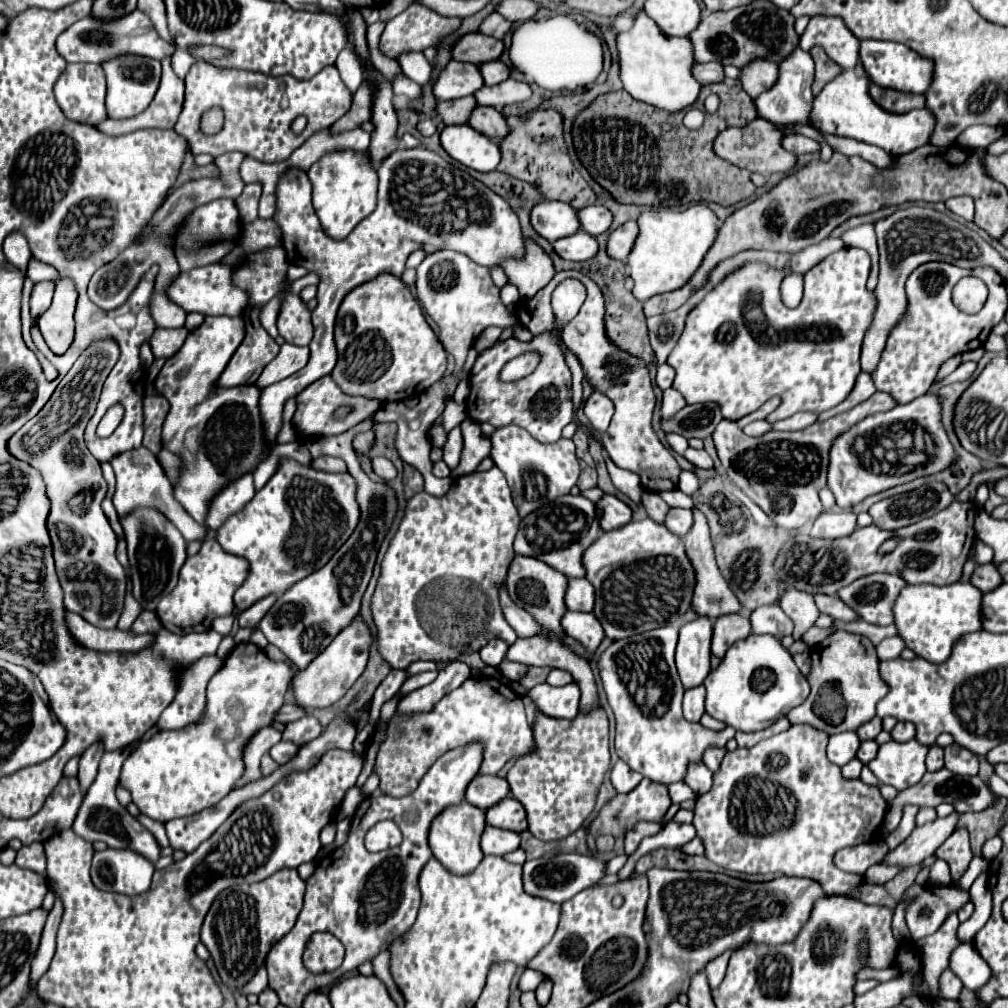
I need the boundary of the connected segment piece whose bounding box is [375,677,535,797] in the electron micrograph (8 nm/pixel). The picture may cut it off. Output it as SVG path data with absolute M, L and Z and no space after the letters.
M469 677L461 687L449 693L449 697L443 697L433 713L409 717L401 741L397 741L397 721L399 717L395 715L375 761L375 771L381 777L379 789L391 797L401 797L417 789L421 777L441 755L475 739L485 743L481 775L497 775L509 759L523 757L535 749L533 731L527 723L521 697L509 683L495 677Z

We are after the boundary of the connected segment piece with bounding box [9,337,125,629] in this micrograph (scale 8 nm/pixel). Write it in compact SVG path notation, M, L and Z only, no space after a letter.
M111 337L93 341L61 379L47 405L9 441L9 451L43 473L49 499L49 533L57 575L65 591L65 607L95 627L117 627L125 597L125 569L115 557L117 535L101 511L101 465L89 453L83 431L95 413L103 381L119 359L119 343Z

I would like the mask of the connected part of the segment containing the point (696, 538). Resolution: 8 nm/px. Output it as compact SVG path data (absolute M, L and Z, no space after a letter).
M693 509L693 515L695 515L695 523L693 523L693 529L689 531L689 537L685 537L685 551L689 555L689 561L695 569L695 577L697 577L697 583L695 583L695 591L693 591L693 601L691 601L691 609L701 615L701 617L709 617L709 619L717 619L721 615L729 615L729 613L739 613L741 611L741 603L737 601L735 593L729 589L727 581L723 579L717 563L715 563L715 551L713 551L713 543L711 543L711 537L709 537L709 525L703 517L701 511Z

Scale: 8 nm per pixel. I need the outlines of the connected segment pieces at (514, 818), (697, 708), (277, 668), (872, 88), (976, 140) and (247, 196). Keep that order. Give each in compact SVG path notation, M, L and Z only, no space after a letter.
M505 797L505 801L499 801L491 809L487 809L485 815L487 815L487 823L493 827L509 829L515 833L527 829L527 813L523 805L513 797Z
M699 685L697 689L687 689L683 699L683 715L687 721L697 723L705 713L705 687Z
M253 643L237 645L207 685L205 719L179 731L155 733L125 759L121 783L131 791L139 811L167 823L217 805L243 773L241 753L249 735L273 723L291 677L293 669L287 661L269 659Z
M875 83L869 85L869 95L881 109L885 109L889 113L909 113L911 109L925 107L923 95L901 93L901 91L893 91L893 89L881 89Z
M975 125L975 127L967 127L959 137L957 137L957 145L965 147L965 149L977 149L977 147L987 147L991 141L999 139L1003 135L1003 127L983 127L983 125Z
M249 183L245 185L243 193L235 199L235 205L239 209L241 221L249 223L253 219L257 219L257 203L261 197L261 183Z

